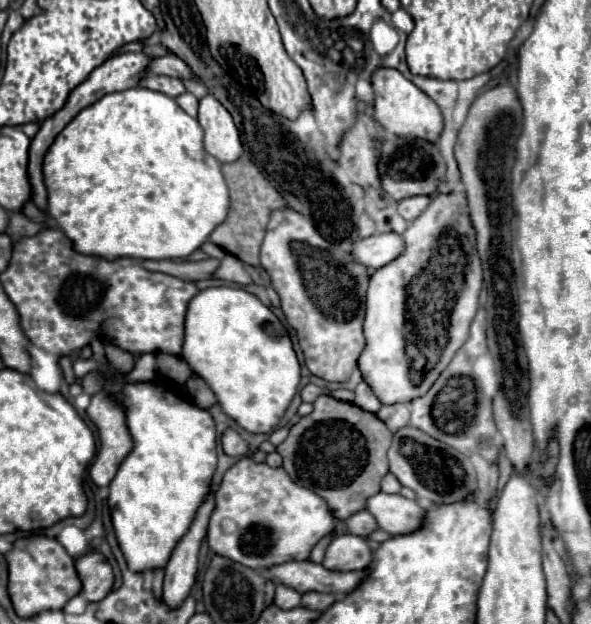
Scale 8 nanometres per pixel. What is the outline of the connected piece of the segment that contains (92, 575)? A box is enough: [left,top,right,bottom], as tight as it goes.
[76,552,114,602]

